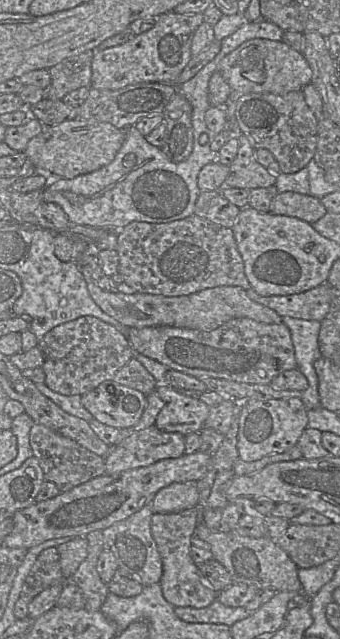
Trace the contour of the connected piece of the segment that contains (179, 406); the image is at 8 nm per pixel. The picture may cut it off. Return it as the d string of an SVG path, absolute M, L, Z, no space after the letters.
M159 383L155 391L164 404L154 426L165 432L179 432L184 436L201 431L210 412L206 403L180 394L166 383Z

